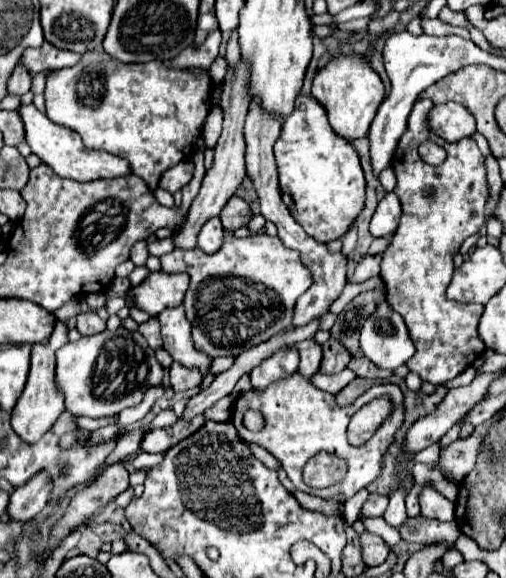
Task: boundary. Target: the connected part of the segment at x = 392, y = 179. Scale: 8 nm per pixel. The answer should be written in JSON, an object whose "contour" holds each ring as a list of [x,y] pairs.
{"contour":[[[387,168],[379,175],[379,181],[386,192],[391,192],[396,186],[396,176],[392,168]]]}

